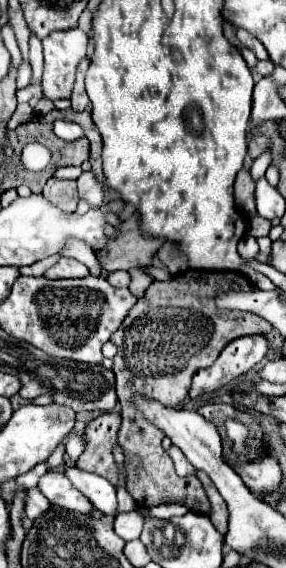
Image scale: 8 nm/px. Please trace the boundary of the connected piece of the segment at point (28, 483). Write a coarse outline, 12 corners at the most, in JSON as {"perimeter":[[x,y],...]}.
{"perimeter":[[46,461],[37,464],[16,478],[25,490],[37,486],[49,471]]}

